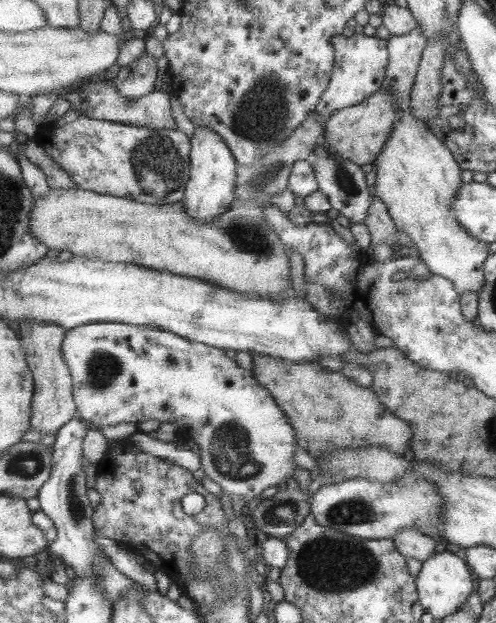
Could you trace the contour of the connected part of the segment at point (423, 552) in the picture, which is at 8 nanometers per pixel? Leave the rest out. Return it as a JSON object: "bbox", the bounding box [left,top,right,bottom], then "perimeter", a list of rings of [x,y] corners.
{"bbox":[392,525,435,562],"perimeter":[[[417,525],[401,529],[392,540],[396,543],[397,549],[409,558],[420,559],[424,562],[435,552],[435,541],[427,537]]]}

